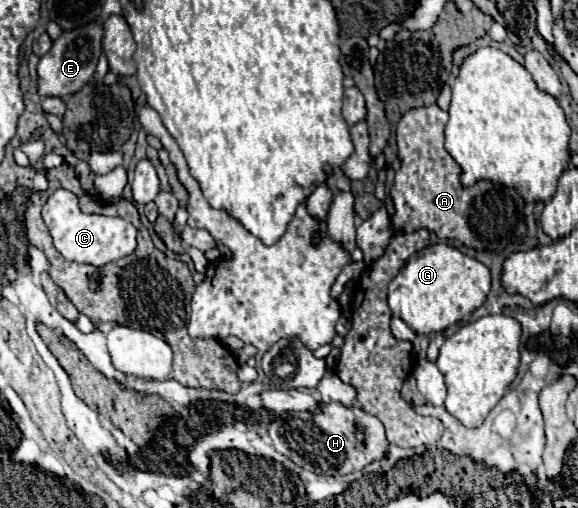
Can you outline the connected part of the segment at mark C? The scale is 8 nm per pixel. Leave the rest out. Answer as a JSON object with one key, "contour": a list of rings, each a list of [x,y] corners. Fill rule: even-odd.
{"contour":[[[65,188],[55,190],[47,198],[47,202],[43,204],[43,220],[51,232],[55,248],[65,260],[83,262],[91,266],[105,266],[109,262],[129,256],[137,248],[137,242],[135,242],[137,228],[129,220],[107,218],[101,214],[85,214],[81,212],[79,196]]]}

